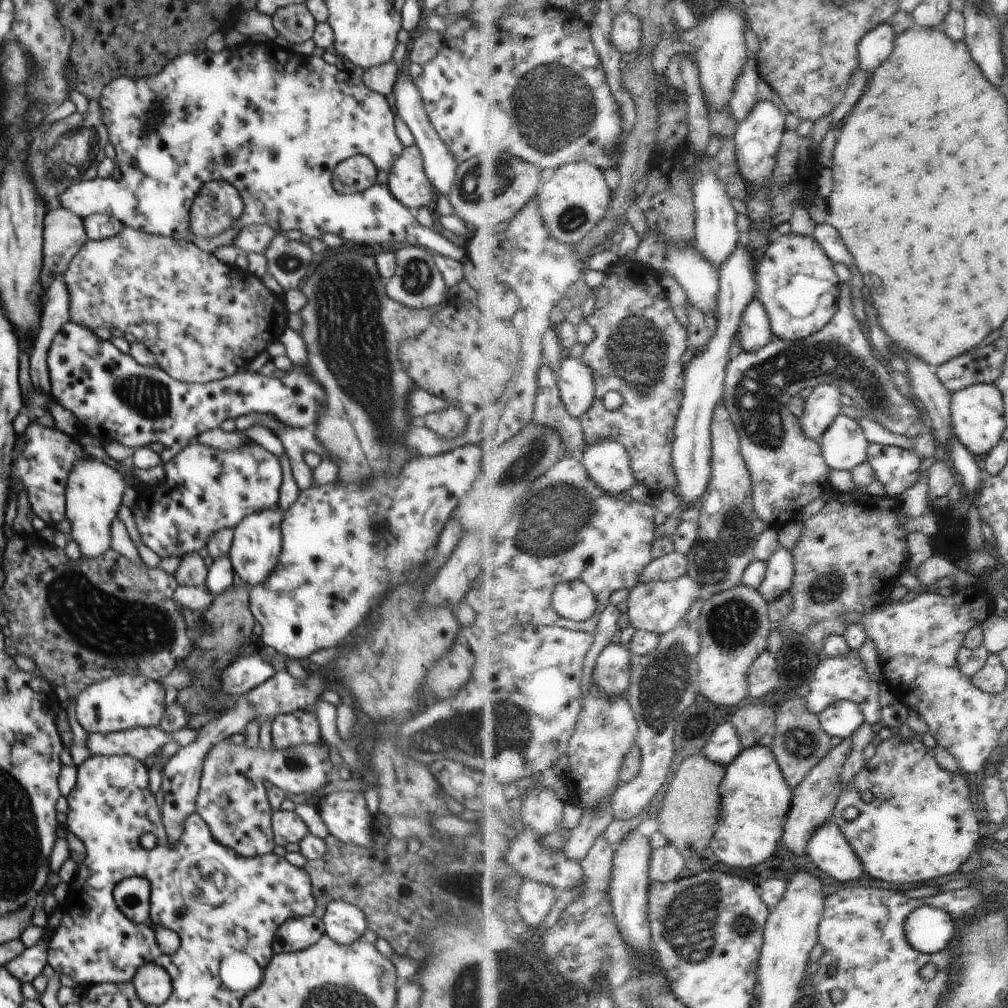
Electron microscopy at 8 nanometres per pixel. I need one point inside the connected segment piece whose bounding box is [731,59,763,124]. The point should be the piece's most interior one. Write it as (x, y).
(747, 98)

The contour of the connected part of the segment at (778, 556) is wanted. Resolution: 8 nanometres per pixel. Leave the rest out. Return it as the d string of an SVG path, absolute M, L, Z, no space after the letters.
M782 547L768 562L766 580L758 589L771 604L791 594L797 573L796 557L793 551Z

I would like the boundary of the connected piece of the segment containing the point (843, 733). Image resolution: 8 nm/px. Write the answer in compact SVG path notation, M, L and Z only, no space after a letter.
M850 699L829 706L819 717L826 732L842 739L854 736L867 721L862 705Z

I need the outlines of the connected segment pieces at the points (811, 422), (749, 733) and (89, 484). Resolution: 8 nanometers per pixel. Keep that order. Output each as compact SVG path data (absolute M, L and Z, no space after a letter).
M821 384L814 388L801 418L805 433L811 439L821 441L841 415L844 393L838 385Z
M751 704L738 710L731 720L747 749L756 746L766 734L775 731L778 717L779 713L766 704Z
M91 457L76 459L67 480L66 516L72 524L70 539L76 540L82 556L94 559L111 548L110 529L122 502L126 486L118 470Z

